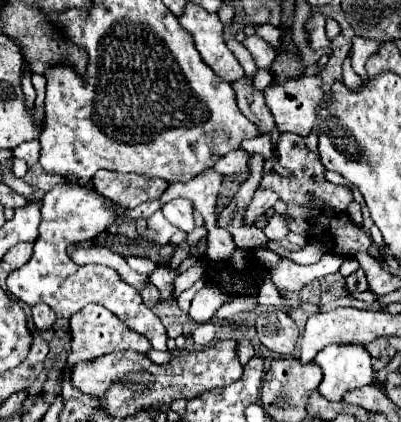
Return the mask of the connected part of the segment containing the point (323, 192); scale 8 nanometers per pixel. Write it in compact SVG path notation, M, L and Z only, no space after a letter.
M288 132L280 134L278 144L276 144L276 152L278 152L280 166L290 170L292 176L286 178L286 182L284 182L284 178L276 172L264 174L260 188L272 188L274 192L278 192L278 196L286 204L302 206L308 216L306 222L308 222L310 234L316 236L316 240L326 248L326 252L346 256L346 258L352 258L356 252L366 252L370 246L370 236L362 228L352 224L346 216L348 204L352 202L352 192L344 186L336 186L336 184L326 182L326 178L324 178L326 168L324 168L320 156L306 148L304 138L298 134L288 134Z

